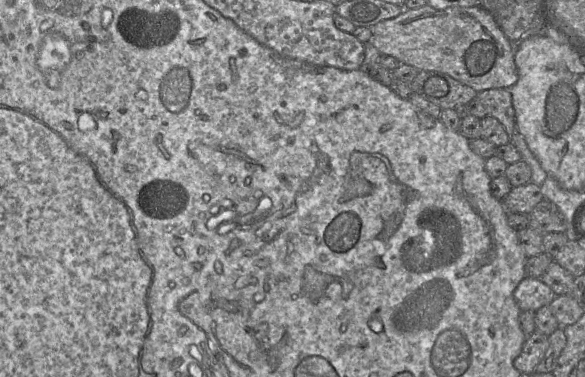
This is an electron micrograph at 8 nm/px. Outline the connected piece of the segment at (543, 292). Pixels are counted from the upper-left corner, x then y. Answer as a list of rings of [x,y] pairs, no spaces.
[[[524,277],[514,290],[514,298],[520,310],[536,311],[550,305],[556,294],[540,278]]]

